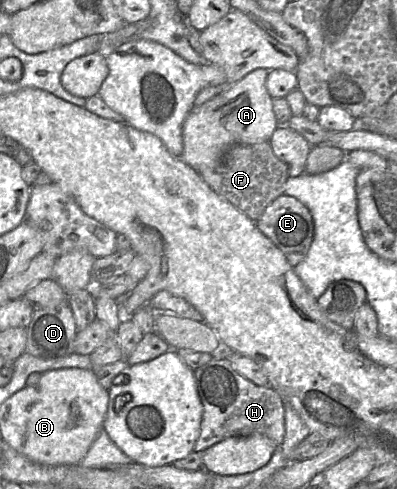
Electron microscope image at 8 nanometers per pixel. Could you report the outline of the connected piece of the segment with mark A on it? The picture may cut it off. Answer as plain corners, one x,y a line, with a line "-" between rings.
265,68
255,69
239,81
227,85
219,95
191,110
183,124
184,149
181,159
185,163
198,173
201,170
214,170
221,164
224,153
232,145
269,142
279,123
273,111
273,98
266,86
268,73
269,70

